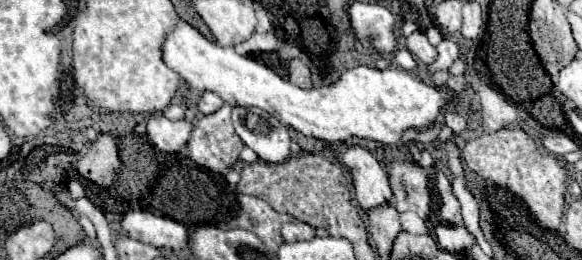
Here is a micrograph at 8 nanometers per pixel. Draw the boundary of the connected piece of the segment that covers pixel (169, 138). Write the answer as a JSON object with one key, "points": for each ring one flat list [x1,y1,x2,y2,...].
{"points":[[155,112,147,122,149,140,161,150,175,154,183,150,191,138,193,124,187,120,169,120,161,112]]}

